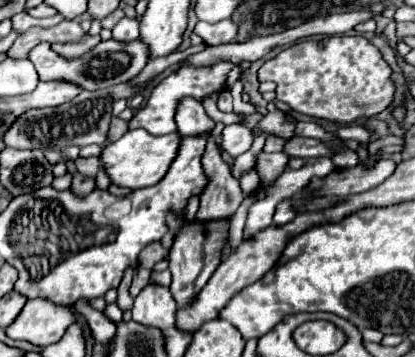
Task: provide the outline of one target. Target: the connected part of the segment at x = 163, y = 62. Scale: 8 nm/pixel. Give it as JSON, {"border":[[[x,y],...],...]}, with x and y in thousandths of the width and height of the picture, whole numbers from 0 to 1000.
{"border":[[[492,120],[480,129],[458,129],[451,140],[429,146],[429,154],[407,151],[393,160],[361,165],[349,190],[345,190],[335,210],[318,224],[320,235],[330,238],[369,221],[376,210],[386,207],[412,182],[431,179],[460,151],[482,146],[494,129]]]}

